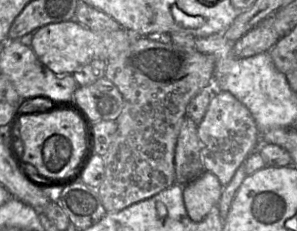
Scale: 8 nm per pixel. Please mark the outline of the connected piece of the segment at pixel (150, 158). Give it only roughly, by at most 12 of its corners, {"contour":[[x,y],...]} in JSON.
{"contour":[[139,37],[105,60],[124,108],[97,188],[107,212],[176,183],[212,55]]}

